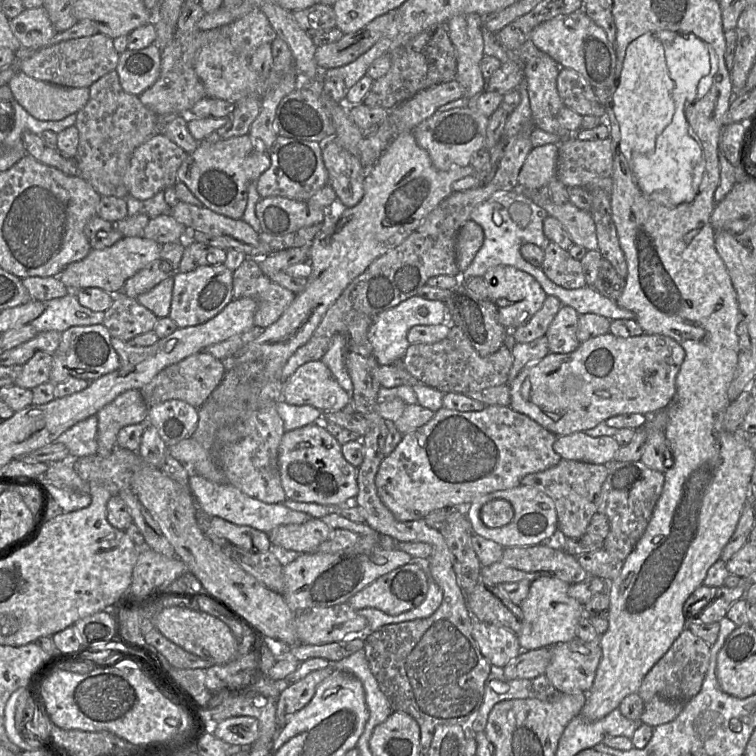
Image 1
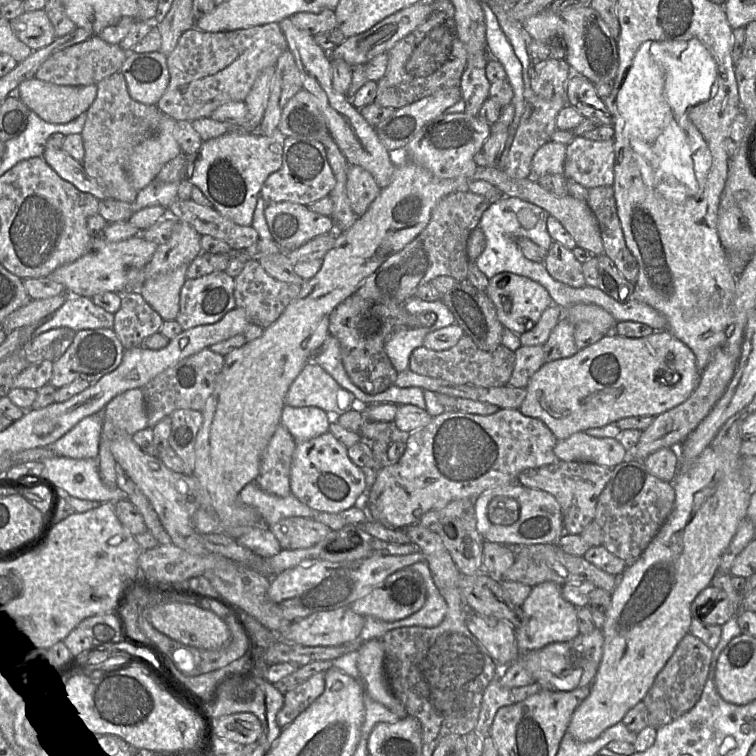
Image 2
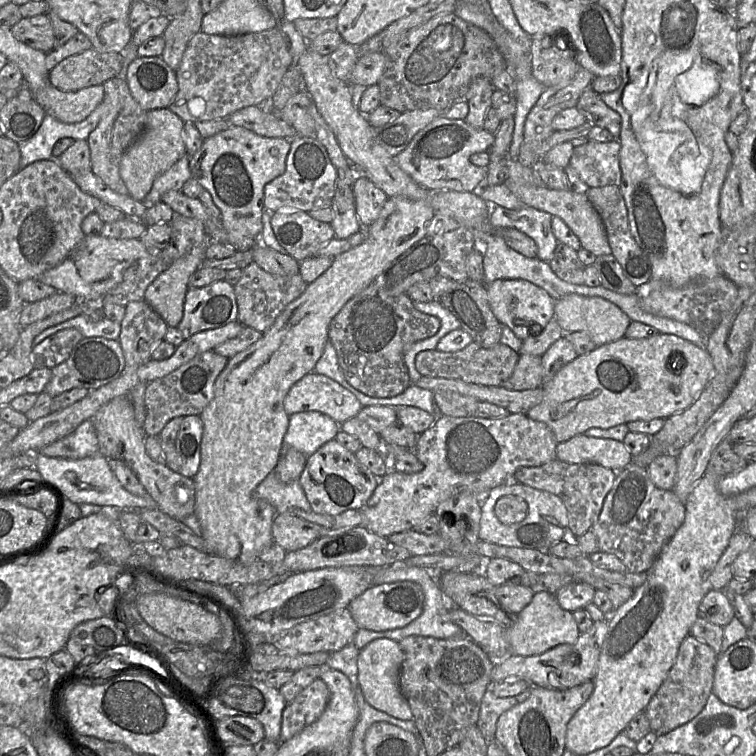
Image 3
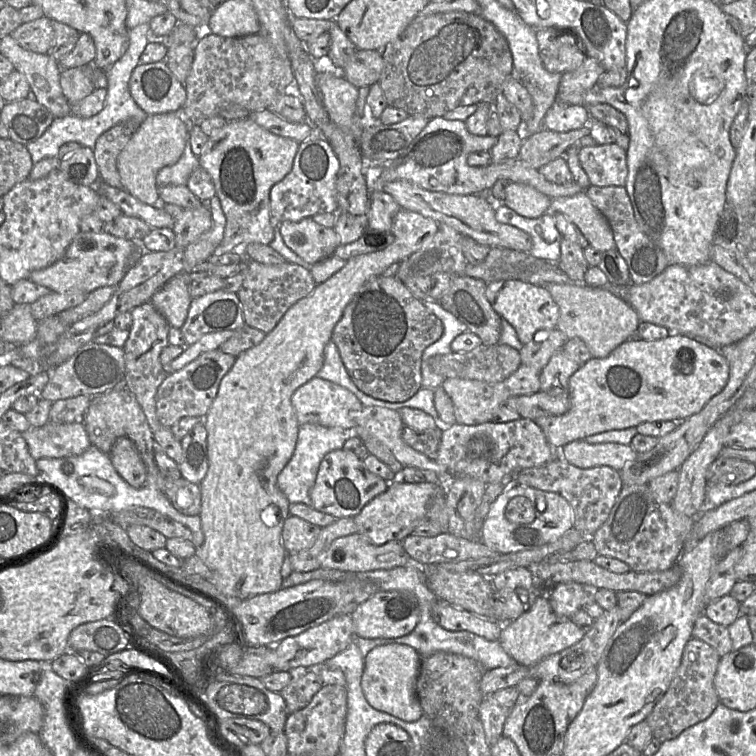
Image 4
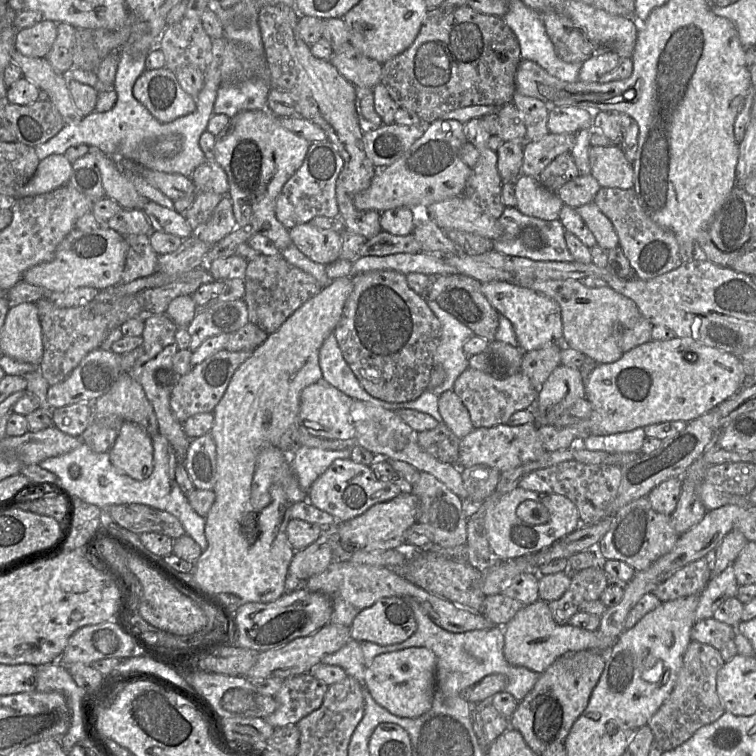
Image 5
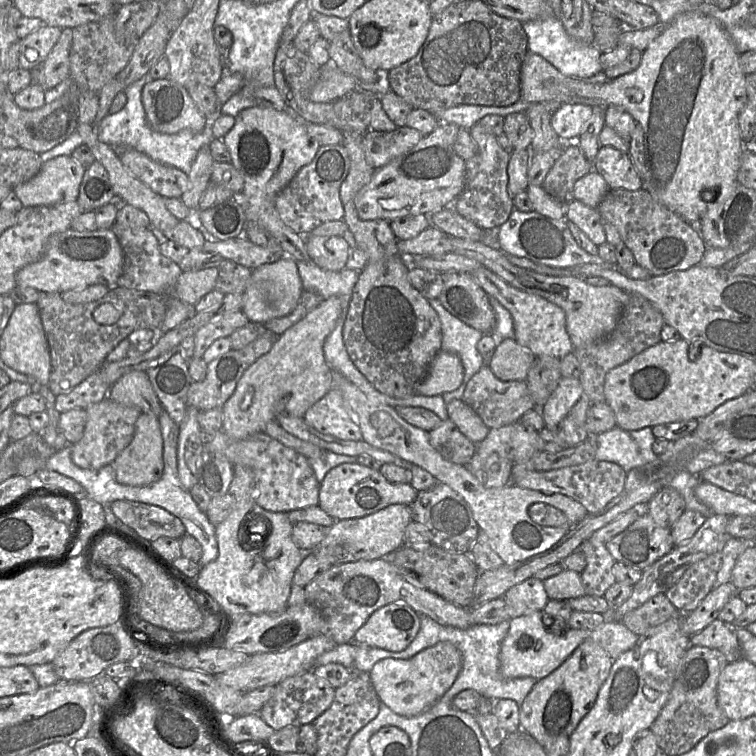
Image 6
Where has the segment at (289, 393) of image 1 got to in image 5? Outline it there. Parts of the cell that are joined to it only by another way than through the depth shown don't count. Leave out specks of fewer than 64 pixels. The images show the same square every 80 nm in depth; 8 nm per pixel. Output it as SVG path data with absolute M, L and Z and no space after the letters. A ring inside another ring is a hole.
M324 379L303 389L300 395L299 425L309 433L327 439L355 441L356 429L350 418L353 399Z

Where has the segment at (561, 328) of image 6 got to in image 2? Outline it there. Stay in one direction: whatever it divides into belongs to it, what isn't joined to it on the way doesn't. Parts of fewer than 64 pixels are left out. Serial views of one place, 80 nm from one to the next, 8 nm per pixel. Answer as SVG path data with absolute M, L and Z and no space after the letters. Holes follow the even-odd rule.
M502 272L490 278L486 292L496 307L499 321L506 329L517 335L531 330L539 321L542 313L553 304L548 291L538 282L508 272Z

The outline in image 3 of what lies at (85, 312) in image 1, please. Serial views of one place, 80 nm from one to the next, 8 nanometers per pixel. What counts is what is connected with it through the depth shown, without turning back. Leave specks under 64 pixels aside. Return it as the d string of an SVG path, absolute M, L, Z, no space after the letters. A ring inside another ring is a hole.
M81 314L58 325L53 326L55 332L62 329L77 329L84 337L103 337L109 340L118 340L120 324L107 318L92 320L88 315Z

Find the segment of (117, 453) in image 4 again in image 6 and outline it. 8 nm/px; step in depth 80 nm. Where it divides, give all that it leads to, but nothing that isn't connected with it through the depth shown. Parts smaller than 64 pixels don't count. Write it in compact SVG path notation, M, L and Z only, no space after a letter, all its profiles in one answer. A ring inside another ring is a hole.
M142 413L135 423L135 432L130 444L112 462L115 480L129 486L148 486L163 475L163 437L159 417Z

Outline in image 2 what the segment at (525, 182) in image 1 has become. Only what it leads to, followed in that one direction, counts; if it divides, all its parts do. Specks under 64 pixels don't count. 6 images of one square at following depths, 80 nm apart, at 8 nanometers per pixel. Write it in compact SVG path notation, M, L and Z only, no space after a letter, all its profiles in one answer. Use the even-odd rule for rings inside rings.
M547 142L533 156L530 178L538 179L546 174L563 174L565 156L565 144Z

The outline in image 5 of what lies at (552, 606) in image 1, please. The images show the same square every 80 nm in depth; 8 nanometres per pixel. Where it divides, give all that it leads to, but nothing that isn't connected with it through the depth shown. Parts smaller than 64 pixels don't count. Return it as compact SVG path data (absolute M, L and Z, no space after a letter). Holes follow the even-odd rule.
M539 599L524 606L516 615L502 627L504 632L503 653L506 661L512 666L525 667L537 674L542 674L559 657L568 652L591 650L608 652L615 638L603 636L598 630L586 629L554 621L548 603Z

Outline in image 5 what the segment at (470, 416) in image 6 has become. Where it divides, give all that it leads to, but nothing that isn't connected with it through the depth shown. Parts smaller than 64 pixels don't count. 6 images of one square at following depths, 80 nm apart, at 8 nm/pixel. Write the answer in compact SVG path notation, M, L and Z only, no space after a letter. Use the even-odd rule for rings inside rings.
M445 390L437 394L439 395L438 410L443 423L455 436L462 439L475 429L467 408L452 390Z

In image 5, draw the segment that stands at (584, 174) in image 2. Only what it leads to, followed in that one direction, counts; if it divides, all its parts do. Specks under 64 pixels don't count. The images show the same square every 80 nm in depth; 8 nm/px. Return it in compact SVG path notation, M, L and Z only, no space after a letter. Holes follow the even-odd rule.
M591 146L589 162L590 174L601 187L620 189L633 187L633 168L620 146Z

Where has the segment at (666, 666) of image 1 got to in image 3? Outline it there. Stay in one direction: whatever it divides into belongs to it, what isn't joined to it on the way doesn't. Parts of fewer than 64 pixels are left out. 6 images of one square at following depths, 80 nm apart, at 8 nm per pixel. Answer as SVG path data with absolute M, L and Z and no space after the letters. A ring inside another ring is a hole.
M689 634L682 641L674 665L658 691L648 703L645 713L650 729L657 736L666 734L695 718L713 693L714 670L718 655L703 641Z

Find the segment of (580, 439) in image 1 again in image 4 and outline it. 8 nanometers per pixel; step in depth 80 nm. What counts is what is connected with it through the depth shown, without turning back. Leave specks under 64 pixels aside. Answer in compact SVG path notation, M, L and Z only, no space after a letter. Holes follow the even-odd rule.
M585 440L573 441L559 451L567 462L579 468L609 466L619 472L633 462L638 455L630 445L589 444Z

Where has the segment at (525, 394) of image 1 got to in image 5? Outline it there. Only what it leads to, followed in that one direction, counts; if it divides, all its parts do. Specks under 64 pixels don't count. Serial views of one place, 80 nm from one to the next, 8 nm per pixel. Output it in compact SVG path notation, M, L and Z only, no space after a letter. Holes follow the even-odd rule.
M675 337L670 340L665 341L650 341L645 344L639 345L634 349L623 353L622 357L613 363L599 364L585 380L585 399L591 404L591 415L588 419L581 421L578 424L567 426L567 427L557 427L553 425L543 425L539 426L539 437L542 441L543 447L546 452L555 452L560 450L566 450L568 448L574 447L579 440L586 439L593 435L610 435L615 433L622 433L634 430L636 428L644 428L645 426L652 424L659 424L662 422L670 421L685 421L687 423L699 418L700 416L706 414L714 407L719 406L724 401L735 396L748 382L748 377L745 371L745 366L740 358L732 353L725 352L710 346L706 346L699 343L691 338L680 338Z

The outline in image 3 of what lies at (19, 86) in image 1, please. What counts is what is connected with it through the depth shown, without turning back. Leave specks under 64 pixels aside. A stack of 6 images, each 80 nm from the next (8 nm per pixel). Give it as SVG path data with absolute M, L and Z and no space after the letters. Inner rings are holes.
M52 85L36 91L34 100L48 115L63 123L86 119L104 98L104 87L95 85L78 91L61 91Z

